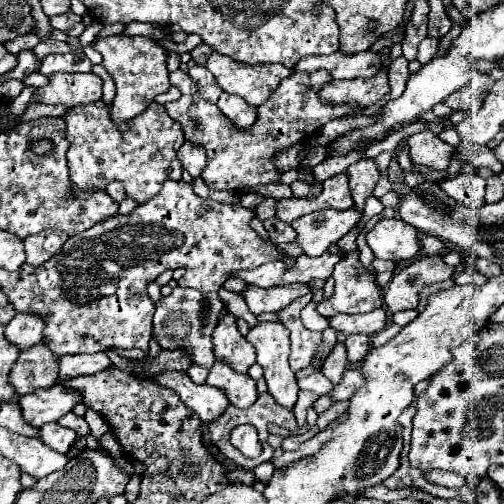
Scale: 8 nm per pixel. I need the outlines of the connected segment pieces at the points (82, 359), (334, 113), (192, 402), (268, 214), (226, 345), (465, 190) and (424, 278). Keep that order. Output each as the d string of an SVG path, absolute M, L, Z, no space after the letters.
M106 352L96 354L66 354L60 358L60 378L74 378L80 374L96 374L112 366Z
M292 72L274 94L268 98L266 104L258 108L258 120L254 122L252 130L238 130L234 124L218 110L216 104L204 100L200 94L194 96L180 96L176 102L168 102L166 112L170 118L178 120L184 130L184 138L202 146L208 154L208 164L202 172L204 182L214 190L244 190L258 184L278 182L280 172L272 164L272 156L280 148L288 148L294 142L304 142L312 138L326 122L344 116L346 112L358 108L354 104L332 106L318 100L318 90L330 82L328 72Z
M170 372L162 374L162 378L150 378L150 380L174 390L180 396L180 400L198 414L202 422L212 422L230 404L222 390L208 384L194 384L188 374Z
M266 198L264 202L260 202L256 206L256 218L260 218L262 222L268 220L268 218L272 218L274 212L276 212L276 200L274 198Z
M226 312L220 318L216 330L212 332L212 342L214 356L232 364L232 368L238 372L248 372L248 368L256 362L254 346L246 342L246 338L242 338L242 334L238 332L232 312Z
M460 174L456 178L446 178L440 182L440 188L454 198L456 202L478 210L484 204L486 182L478 174Z
M440 254L420 258L392 276L390 284L384 290L384 302L390 308L390 312L416 308L420 290L428 284L448 280L452 272L454 268L448 266L440 258Z

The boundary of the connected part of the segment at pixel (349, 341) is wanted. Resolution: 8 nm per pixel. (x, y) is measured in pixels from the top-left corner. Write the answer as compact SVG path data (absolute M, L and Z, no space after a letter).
M350 334L346 338L346 350L348 350L350 364L360 362L370 350L370 336L368 334Z

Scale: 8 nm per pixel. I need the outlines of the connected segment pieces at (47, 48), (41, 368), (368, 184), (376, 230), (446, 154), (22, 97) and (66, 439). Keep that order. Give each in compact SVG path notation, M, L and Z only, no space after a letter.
M46 40L34 46L34 54L38 56L38 60L42 60L48 54L58 54L58 52L72 52L72 48L68 42L60 42L60 40Z
M40 342L38 346L30 346L30 350L22 350L16 360L10 382L14 384L18 396L34 392L36 388L50 388L58 380L58 358L50 354L50 348Z
M362 158L356 164L352 164L346 170L348 178L350 178L350 192L354 198L354 204L358 206L358 210L364 210L364 202L368 196L372 196L372 190L376 186L376 182L380 180L380 170L376 166L374 158Z
M400 218L380 220L366 236L376 258L410 260L420 250L420 234Z
M420 132L408 138L410 160L430 170L446 170L452 156L452 146L432 132Z
M24 87L20 95L10 103L10 111L15 116L21 115L26 110L33 94L35 87Z
M50 422L46 426L40 426L40 440L46 446L54 448L56 452L66 454L68 448L72 446L72 442L76 440L76 432L70 430L70 428L64 428L64 426L56 424L56 422Z

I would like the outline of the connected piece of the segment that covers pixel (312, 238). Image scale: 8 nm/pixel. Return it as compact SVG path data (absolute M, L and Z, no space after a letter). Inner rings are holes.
M356 208L348 210L320 210L298 218L292 226L296 230L296 244L308 256L320 256L332 242L338 242L352 226L360 222L362 214Z

